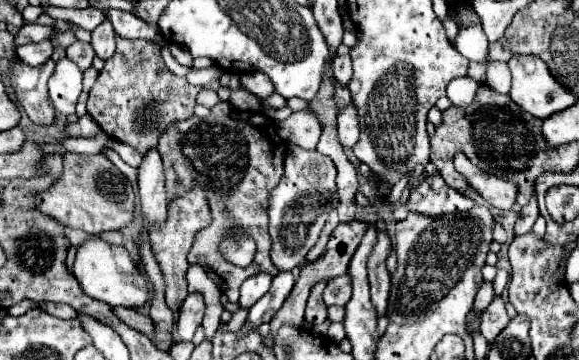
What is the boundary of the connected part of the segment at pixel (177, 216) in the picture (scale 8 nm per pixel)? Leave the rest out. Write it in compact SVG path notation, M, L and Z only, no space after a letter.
M193 187L183 197L175 197L169 203L167 221L163 225L149 229L151 249L153 249L155 259L163 271L163 277L165 277L165 301L171 311L177 311L181 307L183 299L187 297L187 281L185 281L185 273L189 267L187 253L193 245L195 233L201 231L203 227L209 227L209 223L211 223L211 209L207 203L207 195L205 195L203 187Z

